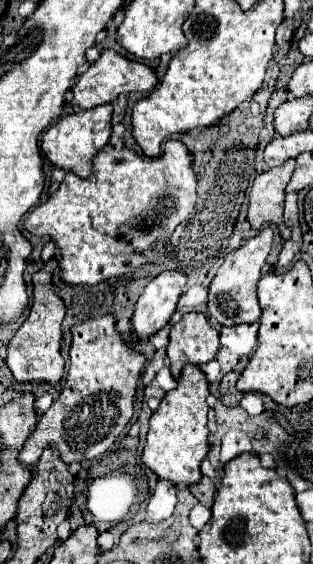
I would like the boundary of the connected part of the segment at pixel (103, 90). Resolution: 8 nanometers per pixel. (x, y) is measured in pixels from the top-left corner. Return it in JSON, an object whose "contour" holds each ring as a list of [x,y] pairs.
{"contour":[[[104,50],[100,54],[100,58],[96,62],[90,64],[90,68],[78,78],[78,82],[74,84],[72,92],[74,92],[74,104],[88,110],[88,108],[94,108],[94,106],[100,106],[100,104],[108,104],[112,102],[114,98],[118,98],[120,94],[128,94],[128,92],[148,92],[156,86],[158,78],[156,78],[156,72],[142,64],[142,62],[136,62],[136,60],[128,60],[126,56],[118,54],[116,50]]]}

